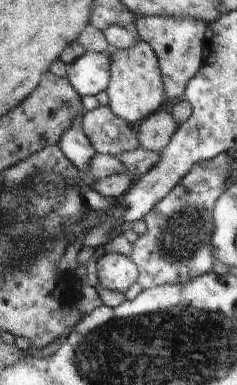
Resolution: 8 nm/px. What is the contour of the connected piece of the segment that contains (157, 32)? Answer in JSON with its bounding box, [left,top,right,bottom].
[133,16,208,101]

